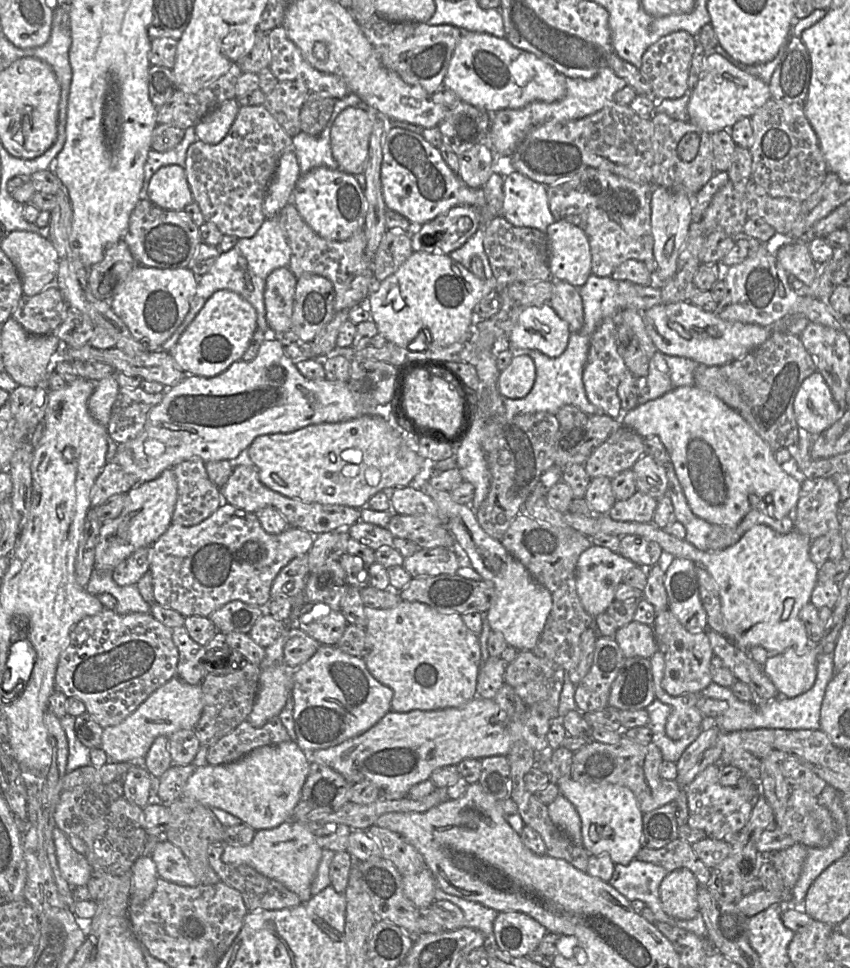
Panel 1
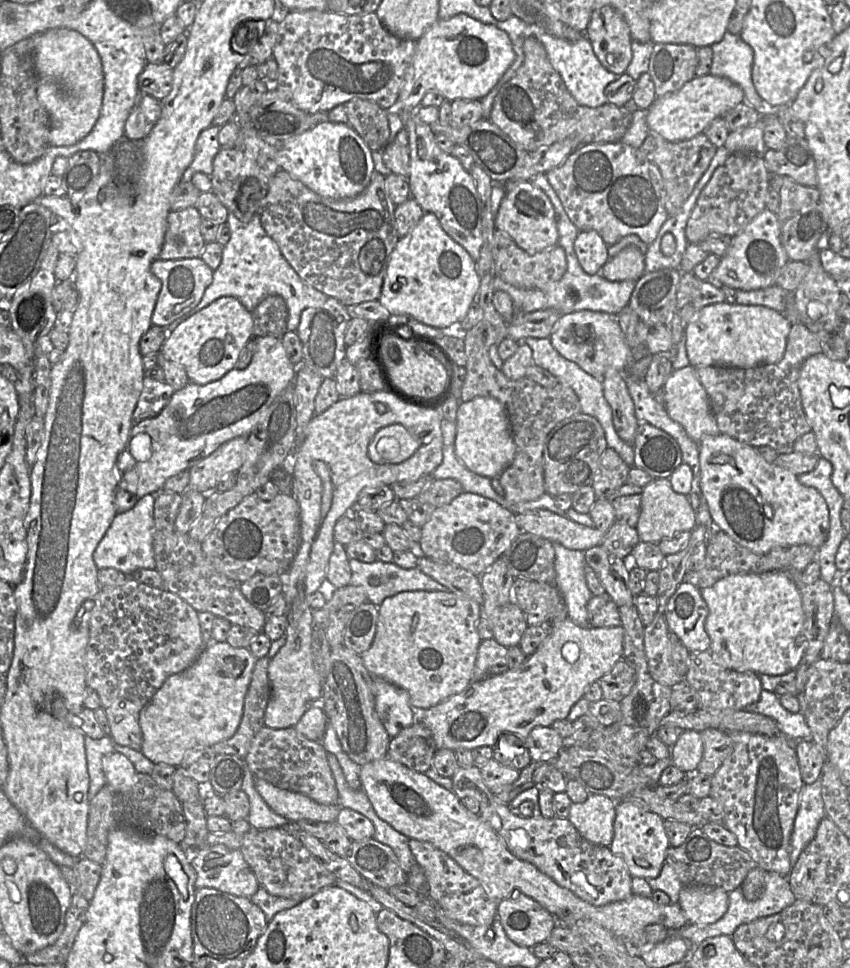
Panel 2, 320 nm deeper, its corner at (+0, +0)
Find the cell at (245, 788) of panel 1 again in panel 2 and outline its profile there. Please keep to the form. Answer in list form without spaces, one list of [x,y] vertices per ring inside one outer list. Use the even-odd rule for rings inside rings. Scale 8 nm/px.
[[[255,778],[255,788],[268,806],[288,821],[310,819],[334,822],[340,813],[339,805],[317,803],[305,794],[276,787],[268,781]]]

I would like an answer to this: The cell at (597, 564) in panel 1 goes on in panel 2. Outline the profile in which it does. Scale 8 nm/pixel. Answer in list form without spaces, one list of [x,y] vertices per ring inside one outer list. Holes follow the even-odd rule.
[[[786,571],[733,574],[700,589],[700,592],[708,606],[705,629],[710,638],[710,651],[720,666],[737,672],[751,671],[758,675],[776,676],[795,670],[803,662],[806,620],[802,597]]]

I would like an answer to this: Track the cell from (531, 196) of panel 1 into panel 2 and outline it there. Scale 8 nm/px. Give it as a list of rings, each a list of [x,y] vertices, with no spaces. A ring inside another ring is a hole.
[[[538,174],[533,177],[531,183],[540,188],[549,198],[553,206],[557,231],[558,231],[558,243],[557,246],[561,247],[565,251],[567,268],[559,281],[548,283],[542,289],[522,289],[517,288],[511,284],[508,284],[495,277],[493,280],[493,287],[495,291],[504,291],[509,294],[513,305],[515,306],[516,313],[531,313],[539,310],[546,310],[554,308],[558,310],[562,315],[567,315],[577,311],[590,310],[595,312],[605,312],[608,314],[618,315],[620,312],[628,306],[631,294],[635,288],[637,281],[625,280],[625,281],[608,281],[599,274],[588,275],[584,272],[578,263],[576,254],[574,252],[573,244],[579,230],[570,221],[566,212],[563,209],[561,201],[551,185],[549,184],[545,174]]]

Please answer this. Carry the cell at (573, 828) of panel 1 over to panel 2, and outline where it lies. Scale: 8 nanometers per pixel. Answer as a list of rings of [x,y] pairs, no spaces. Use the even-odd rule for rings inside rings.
[[[591,793],[586,801],[573,803],[568,819],[589,842],[609,847],[614,835],[616,801]]]

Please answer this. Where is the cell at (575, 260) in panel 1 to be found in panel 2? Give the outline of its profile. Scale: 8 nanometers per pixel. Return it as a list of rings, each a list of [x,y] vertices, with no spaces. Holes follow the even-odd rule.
[[[579,231],[573,248],[579,265],[588,275],[599,274],[609,260],[608,246],[595,231]]]

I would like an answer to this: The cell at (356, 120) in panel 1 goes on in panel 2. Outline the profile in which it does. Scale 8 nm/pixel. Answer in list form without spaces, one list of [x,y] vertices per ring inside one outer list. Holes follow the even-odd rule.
[[[464,13],[449,19],[439,19],[417,40],[415,54],[406,71],[399,96],[391,108],[400,110],[417,110],[424,95],[439,92],[445,101],[481,100],[497,84],[504,72],[515,59],[513,42],[509,35],[492,24],[485,24]]]

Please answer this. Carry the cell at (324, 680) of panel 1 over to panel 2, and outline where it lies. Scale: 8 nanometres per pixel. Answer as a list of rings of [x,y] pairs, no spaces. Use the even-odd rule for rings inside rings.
[[[375,678],[375,709],[376,712],[383,723],[388,735],[390,738],[394,738],[400,731],[403,729],[413,725],[415,723],[415,712],[416,709],[422,709],[422,708],[413,708],[412,705],[410,704],[410,698],[408,692],[401,688],[398,687],[384,679],[381,678]]]

